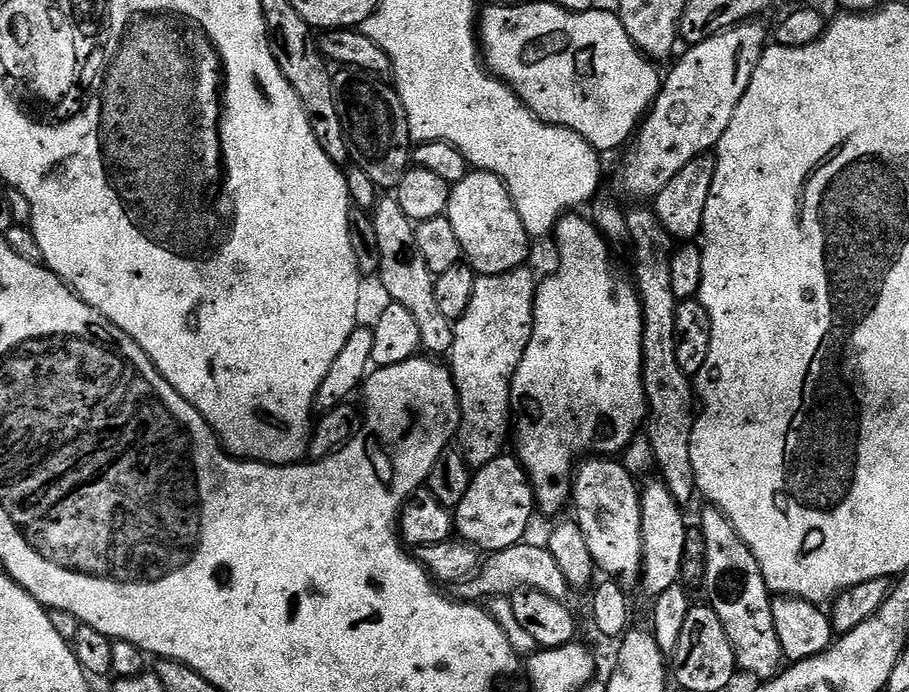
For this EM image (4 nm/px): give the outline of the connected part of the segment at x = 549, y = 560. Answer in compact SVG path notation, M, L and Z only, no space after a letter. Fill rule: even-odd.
M521 542L501 552L493 552L481 563L478 574L474 574L465 584L459 585L459 599L464 602L484 602L489 598L511 597L520 588L538 590L542 594L550 594L550 598L567 601L570 589L562 569L558 566L558 558L550 554L543 544ZM517 580L517 584L516 584Z

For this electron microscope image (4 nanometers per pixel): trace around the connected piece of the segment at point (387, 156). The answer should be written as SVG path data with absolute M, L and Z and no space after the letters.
M344 66L333 75L332 89L334 90L334 102L338 106L338 118L342 122L342 130L348 143L348 160L355 167L366 170L370 182L374 182L377 189L395 190L408 173L414 141L408 129L406 110L402 106L395 87L391 83L383 84L380 80L383 79L379 75L363 72L361 68Z

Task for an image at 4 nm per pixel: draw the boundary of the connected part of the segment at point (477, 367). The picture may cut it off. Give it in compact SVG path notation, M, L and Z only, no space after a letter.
M525 266L506 274L477 275L470 306L466 306L466 314L461 320L455 321L452 330L454 342L450 353L450 367L452 380L456 383L458 401L458 448L463 452L468 467L473 470L486 466L486 462L501 455L505 451L504 439L507 436L509 439L510 436L510 425L514 420L512 379L518 370L518 362L522 362L522 354L526 354L534 322L538 276L530 269L531 267Z

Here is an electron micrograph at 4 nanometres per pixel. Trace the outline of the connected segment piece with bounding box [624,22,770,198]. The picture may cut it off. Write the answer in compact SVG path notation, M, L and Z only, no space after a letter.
M760 22L736 24L725 32L691 45L687 49L688 53L666 72L656 101L652 103L646 119L638 129L634 140L636 148L627 149L629 152L624 160L624 188L630 195L655 198L670 182L670 178L674 178L674 174L678 174L678 170L686 166L686 162L711 153L719 145L722 134L726 134L726 126L730 126L730 118L734 118L734 110L738 110L738 102L742 102L742 94L746 94L746 86L750 86L750 78L754 78L754 70L769 40L769 29L767 32Z

